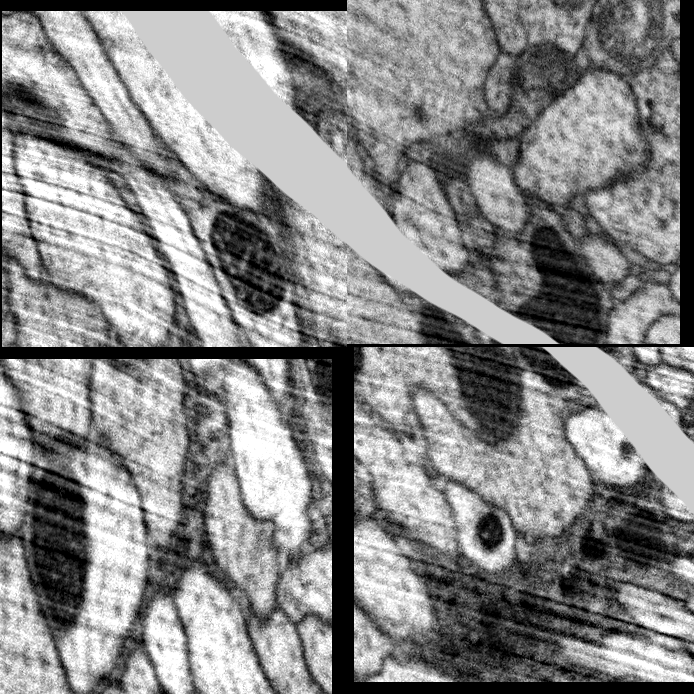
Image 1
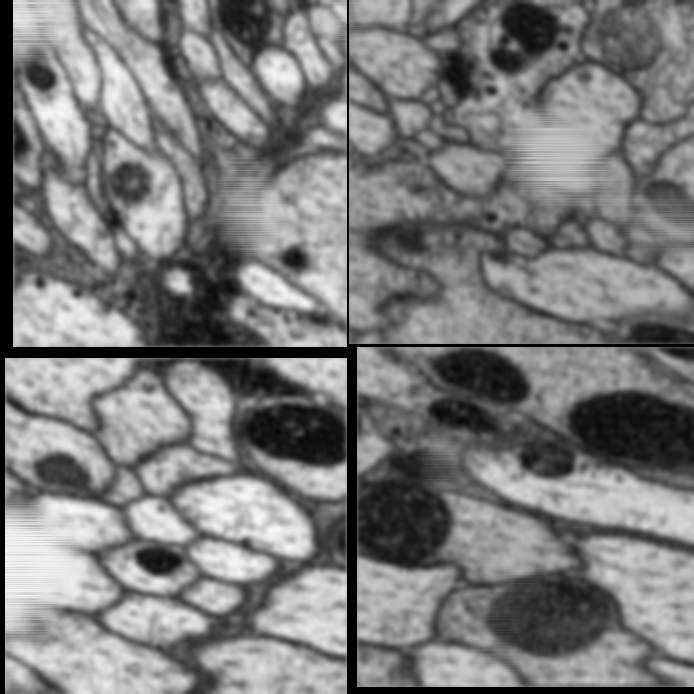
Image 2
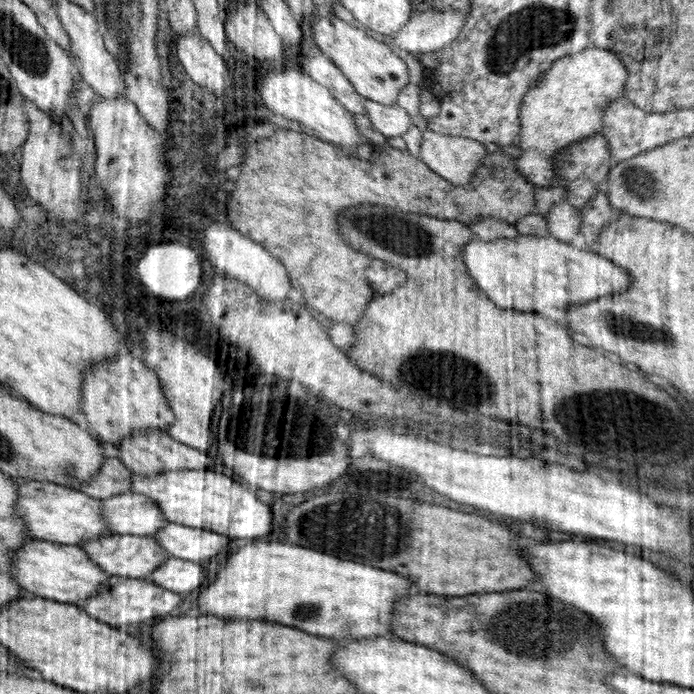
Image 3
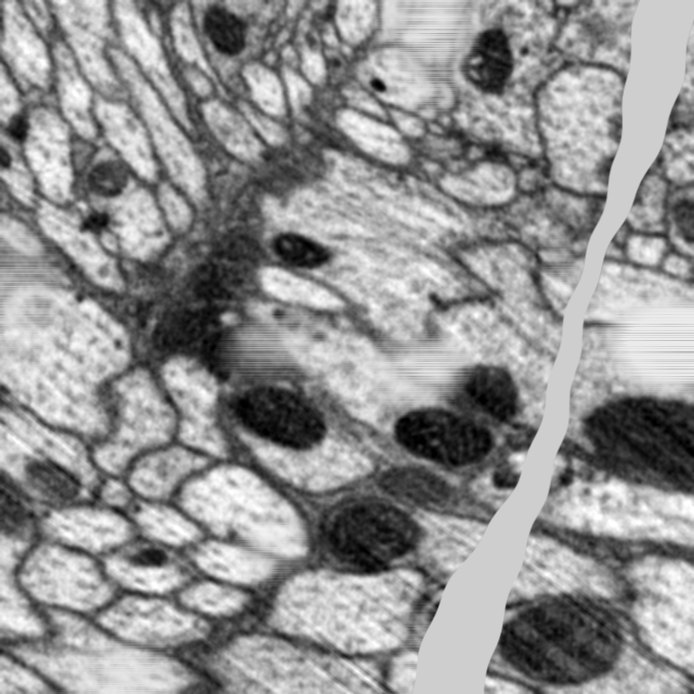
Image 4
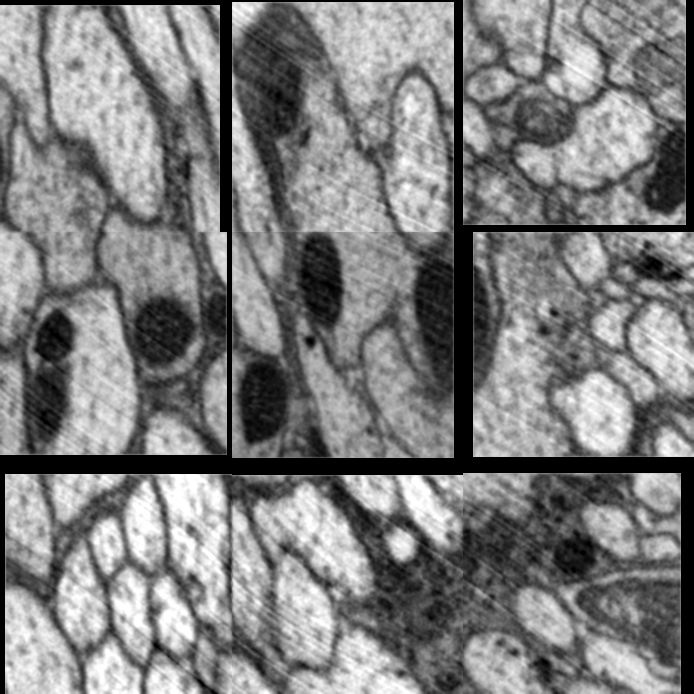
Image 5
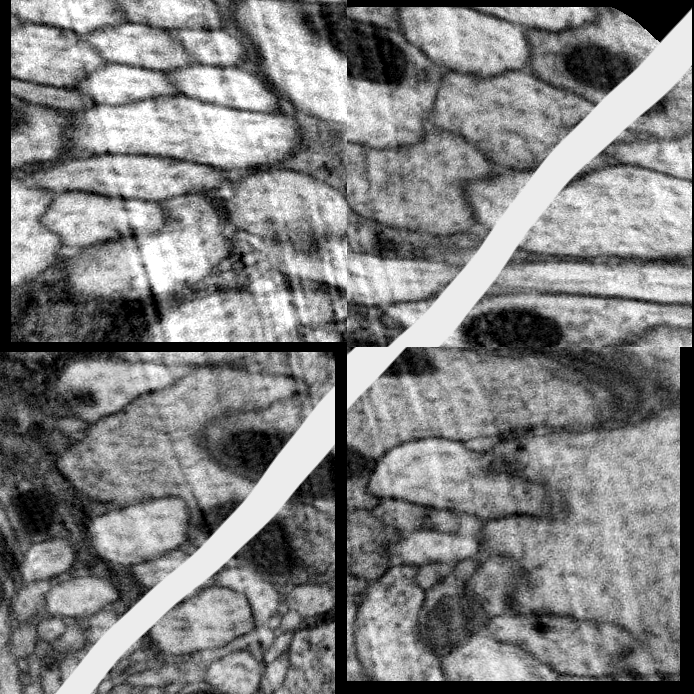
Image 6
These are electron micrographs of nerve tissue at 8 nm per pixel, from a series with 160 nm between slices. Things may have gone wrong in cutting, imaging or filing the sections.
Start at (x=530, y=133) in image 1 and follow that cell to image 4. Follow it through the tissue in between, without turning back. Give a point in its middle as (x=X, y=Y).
(x=576, y=109)

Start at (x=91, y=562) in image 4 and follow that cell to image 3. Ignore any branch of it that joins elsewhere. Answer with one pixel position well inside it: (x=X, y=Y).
(x=62, y=573)

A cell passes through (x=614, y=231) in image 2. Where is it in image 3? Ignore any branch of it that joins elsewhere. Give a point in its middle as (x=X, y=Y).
(x=563, y=224)

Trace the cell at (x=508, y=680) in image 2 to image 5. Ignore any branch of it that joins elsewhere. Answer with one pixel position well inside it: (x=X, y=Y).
(x=7, y=268)

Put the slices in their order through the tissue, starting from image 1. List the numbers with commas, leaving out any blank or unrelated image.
1, 6, 5, 3, 2, 4

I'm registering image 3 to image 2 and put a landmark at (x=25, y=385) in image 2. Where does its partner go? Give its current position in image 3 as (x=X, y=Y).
(x=29, y=383)

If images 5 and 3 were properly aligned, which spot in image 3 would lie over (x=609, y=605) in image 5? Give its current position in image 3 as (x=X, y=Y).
(x=125, y=38)

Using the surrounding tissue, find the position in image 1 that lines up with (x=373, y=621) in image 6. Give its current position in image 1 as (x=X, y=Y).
(x=566, y=155)

